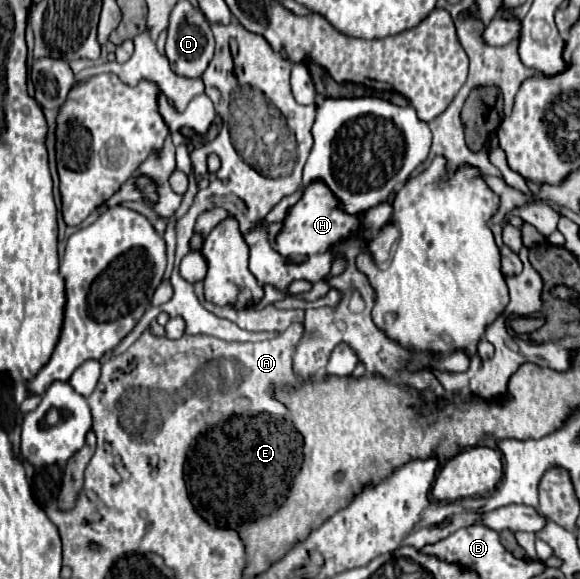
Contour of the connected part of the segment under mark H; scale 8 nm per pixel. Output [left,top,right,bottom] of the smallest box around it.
[275,179,399,263]

